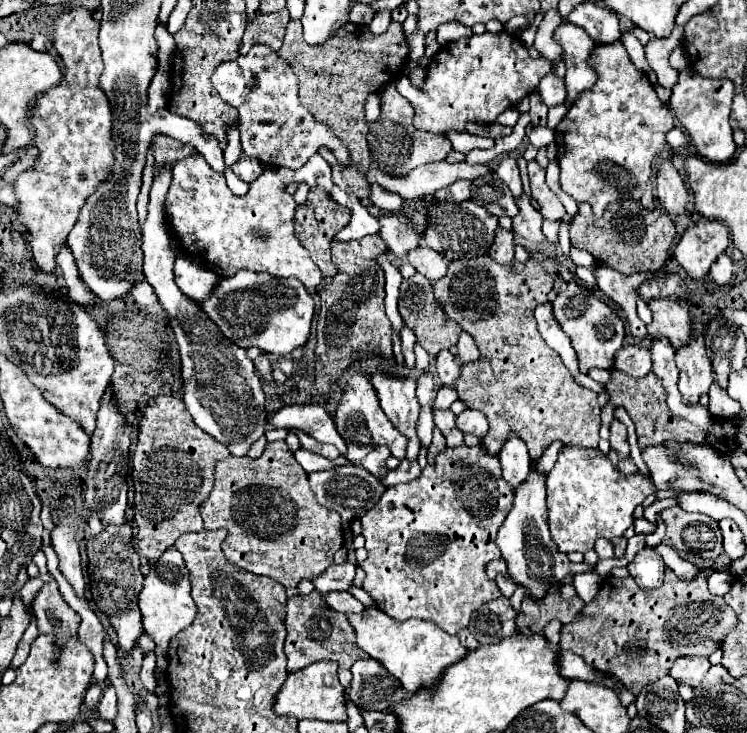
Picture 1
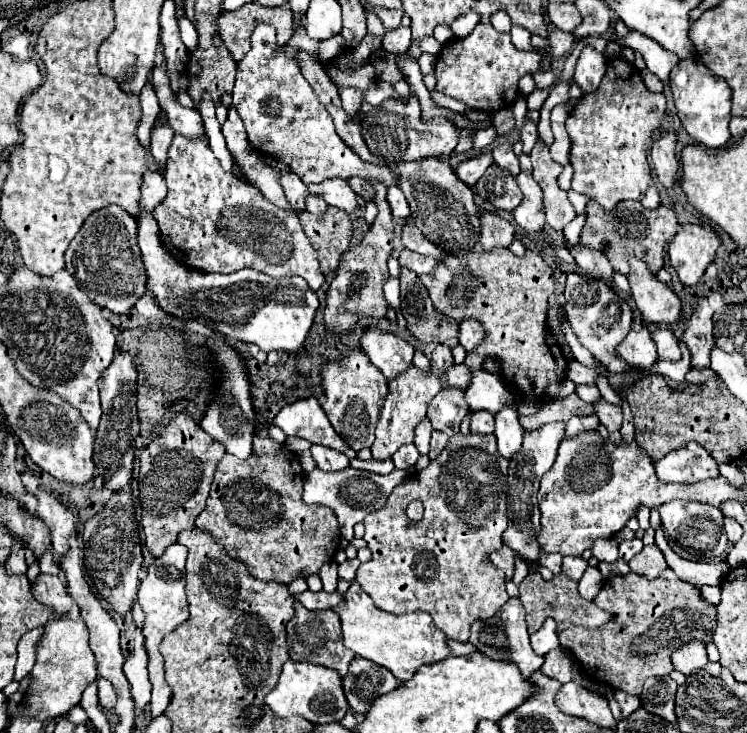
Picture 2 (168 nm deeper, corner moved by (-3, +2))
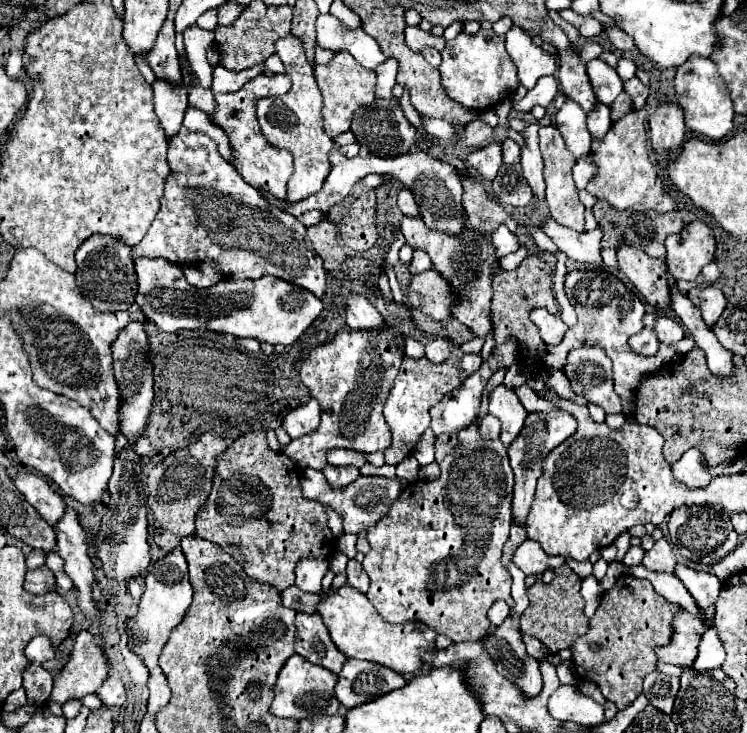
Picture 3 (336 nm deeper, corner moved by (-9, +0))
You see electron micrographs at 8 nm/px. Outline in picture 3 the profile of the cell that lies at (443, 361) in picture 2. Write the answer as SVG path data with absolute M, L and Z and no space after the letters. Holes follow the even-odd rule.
M432 339L426 345L426 359L432 363L444 363L450 357L450 343L446 339Z

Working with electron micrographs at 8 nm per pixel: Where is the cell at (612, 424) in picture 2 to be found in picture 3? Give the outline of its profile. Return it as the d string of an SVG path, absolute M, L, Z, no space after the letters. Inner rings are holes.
M586 345L570 351L562 371L576 395L600 405L606 413L622 413L622 403L612 381L612 361L602 347Z

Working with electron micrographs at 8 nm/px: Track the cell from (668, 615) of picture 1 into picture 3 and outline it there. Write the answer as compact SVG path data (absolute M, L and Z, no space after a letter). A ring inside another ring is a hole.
M632 575L618 577L616 585L602 595L590 619L588 633L570 647L578 677L596 683L604 699L612 701L618 711L626 709L642 693L642 679L656 671L658 659L654 647L668 643L672 635L672 611L676 611L676 607L678 605L670 605L658 595L646 579L636 579ZM592 643L596 643L600 651L592 651Z

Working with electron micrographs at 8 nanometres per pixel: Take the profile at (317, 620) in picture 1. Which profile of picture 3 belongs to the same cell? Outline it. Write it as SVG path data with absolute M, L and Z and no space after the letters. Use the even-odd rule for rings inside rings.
M296 613L294 649L306 661L322 665L332 673L338 673L346 661L346 655L340 655L340 651L336 651L336 645L332 643L328 629L324 627L324 621L316 613Z

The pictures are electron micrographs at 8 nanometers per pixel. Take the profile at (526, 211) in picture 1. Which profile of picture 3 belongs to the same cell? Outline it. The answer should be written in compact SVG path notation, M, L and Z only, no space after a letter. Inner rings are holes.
M530 123L520 131L520 135L524 137L520 165L524 171L524 179L534 191L534 197L542 203L544 201L544 177L542 177L544 163L542 163L542 155L538 147L538 129L540 129L538 123Z

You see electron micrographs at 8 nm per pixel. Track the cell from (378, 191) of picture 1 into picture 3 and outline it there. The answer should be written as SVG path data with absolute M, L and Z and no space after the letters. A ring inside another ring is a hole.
M402 189L402 191L398 193L398 207L400 207L400 211L402 211L404 215L408 215L408 217L416 217L416 215L420 213L410 189Z

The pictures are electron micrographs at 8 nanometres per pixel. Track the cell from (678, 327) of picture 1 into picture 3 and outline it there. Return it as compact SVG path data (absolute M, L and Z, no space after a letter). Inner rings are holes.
M632 245L616 249L618 267L652 307L668 307L668 281L664 261L648 257Z

